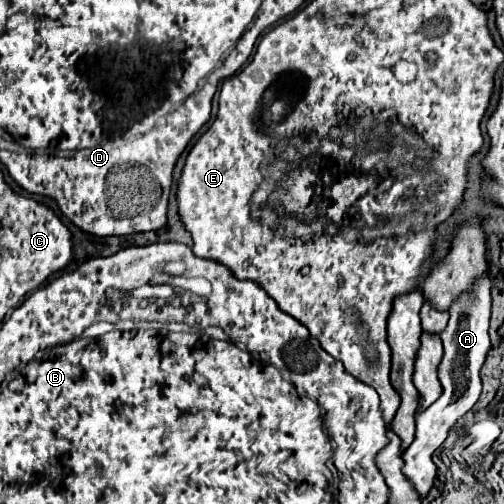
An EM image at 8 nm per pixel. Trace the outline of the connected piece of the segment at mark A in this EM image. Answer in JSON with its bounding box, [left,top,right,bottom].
[402,273,490,499]

